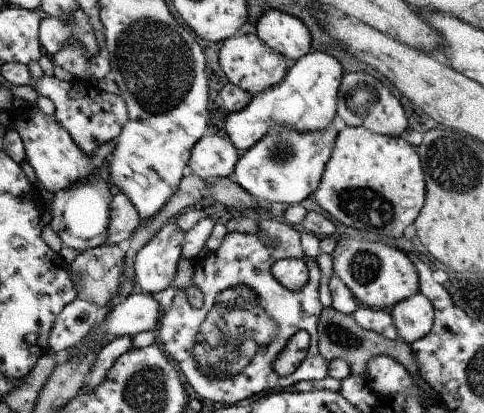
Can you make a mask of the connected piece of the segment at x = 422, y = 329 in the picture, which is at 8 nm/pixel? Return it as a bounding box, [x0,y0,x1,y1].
[390,292,435,345]

